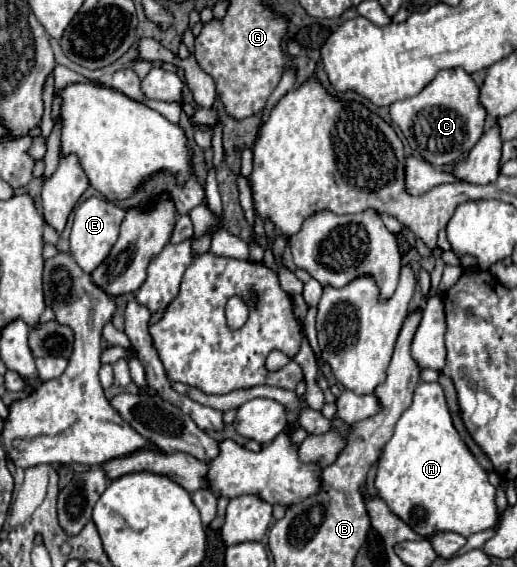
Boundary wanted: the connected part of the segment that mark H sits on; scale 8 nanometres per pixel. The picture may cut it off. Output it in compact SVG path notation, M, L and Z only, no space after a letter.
M421 382L415 388L413 404L383 448L375 488L389 510L425 538L439 532L471 536L497 524L495 486L457 434L439 382Z

